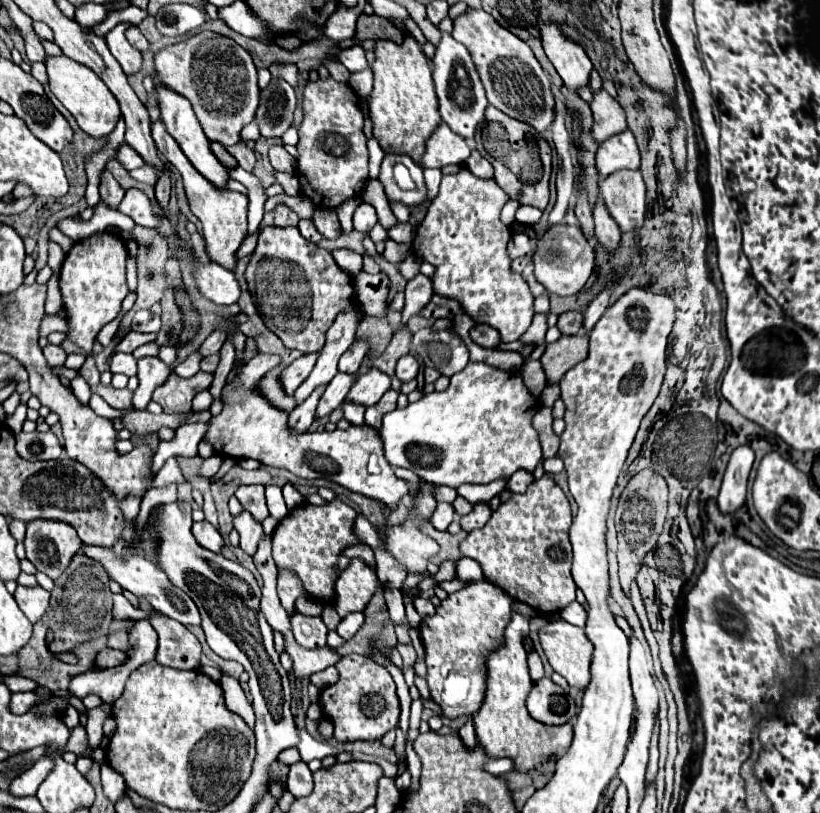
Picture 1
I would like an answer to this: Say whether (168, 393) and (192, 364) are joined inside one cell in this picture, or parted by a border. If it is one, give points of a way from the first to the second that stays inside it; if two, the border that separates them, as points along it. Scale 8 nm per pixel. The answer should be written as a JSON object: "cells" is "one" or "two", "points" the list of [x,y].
{"cells":"two","points":[[173,372],[177,373],[180,377],[190,378],[196,375],[196,373],[198,373],[198,371],[201,370]]}

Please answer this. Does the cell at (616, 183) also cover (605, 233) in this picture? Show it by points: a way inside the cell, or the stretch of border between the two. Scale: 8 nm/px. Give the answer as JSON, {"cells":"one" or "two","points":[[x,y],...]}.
{"cells":"two","points":[[598,197],[604,200],[604,203],[607,205],[610,215],[618,224],[618,227],[620,227],[622,233]]}

